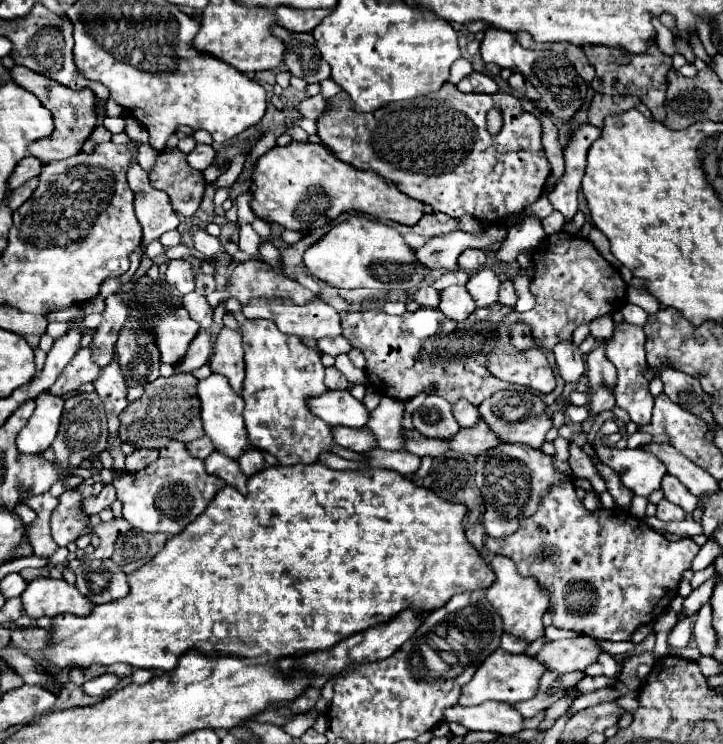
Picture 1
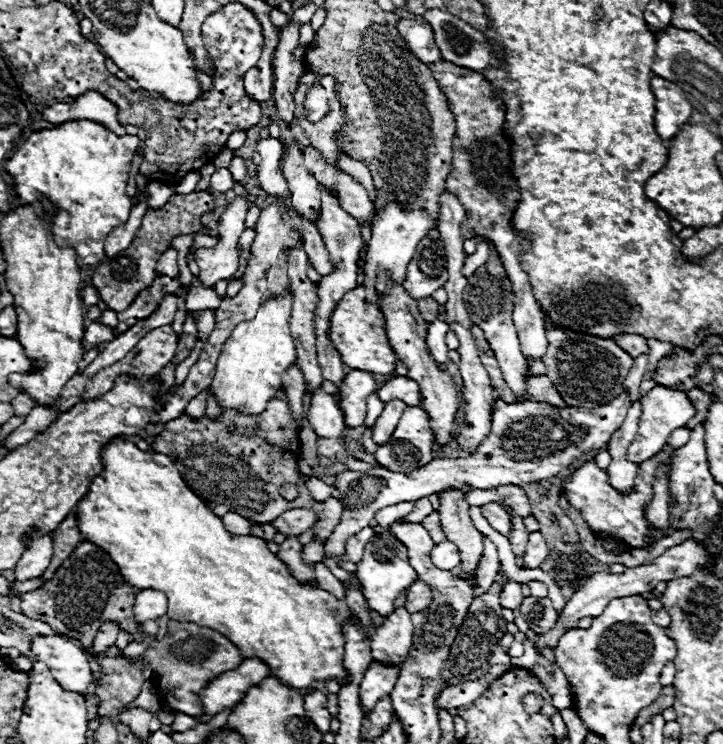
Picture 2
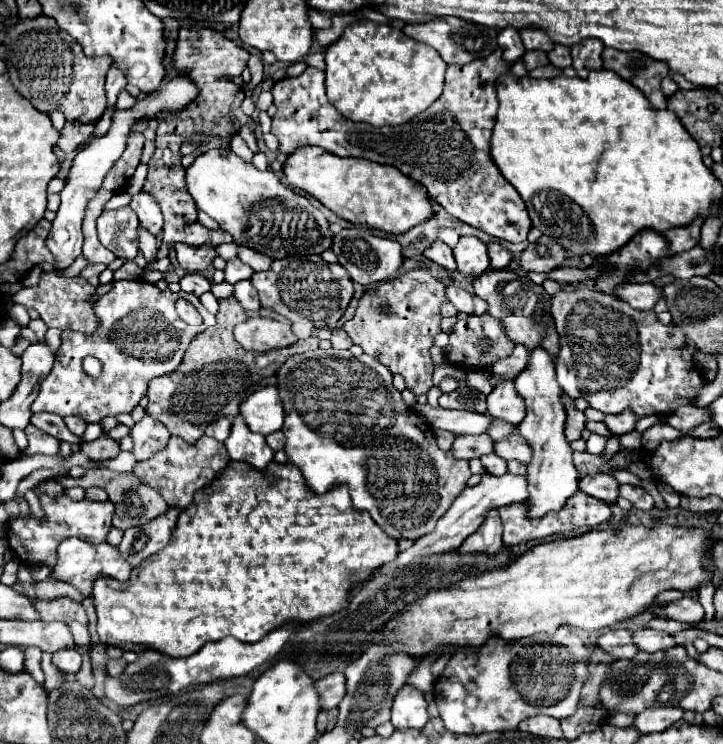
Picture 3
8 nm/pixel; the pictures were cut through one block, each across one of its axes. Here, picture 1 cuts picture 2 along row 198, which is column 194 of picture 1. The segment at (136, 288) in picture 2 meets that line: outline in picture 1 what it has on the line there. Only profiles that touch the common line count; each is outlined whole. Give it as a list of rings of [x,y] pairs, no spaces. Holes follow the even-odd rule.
[[[172,148],[158,152],[156,164],[150,170],[150,184],[168,192],[178,214],[192,216],[200,208],[206,180],[200,170],[188,166],[184,152]]]

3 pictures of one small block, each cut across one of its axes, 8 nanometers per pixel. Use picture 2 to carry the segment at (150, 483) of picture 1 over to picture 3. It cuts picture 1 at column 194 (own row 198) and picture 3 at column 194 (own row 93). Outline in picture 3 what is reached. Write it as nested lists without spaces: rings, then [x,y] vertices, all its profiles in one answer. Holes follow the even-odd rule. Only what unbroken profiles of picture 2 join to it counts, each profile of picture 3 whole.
[[[172,436],[170,444],[150,460],[140,462],[134,468],[134,474],[140,480],[146,480],[146,484],[150,484],[152,488],[156,488],[168,504],[176,504],[176,508],[186,508],[192,502],[194,492],[210,484],[224,470],[228,462],[230,462],[230,456],[226,454],[224,444],[218,440],[202,436],[198,442],[188,444],[186,440]]]

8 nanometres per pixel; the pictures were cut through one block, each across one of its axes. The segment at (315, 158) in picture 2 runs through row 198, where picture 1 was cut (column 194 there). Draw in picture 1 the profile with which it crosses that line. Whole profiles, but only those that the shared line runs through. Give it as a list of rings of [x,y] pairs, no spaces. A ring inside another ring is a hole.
[[[200,330],[200,334],[190,342],[188,352],[184,358],[176,364],[176,372],[192,372],[204,364],[208,364],[208,358],[212,354],[212,344],[206,334],[206,330]]]

